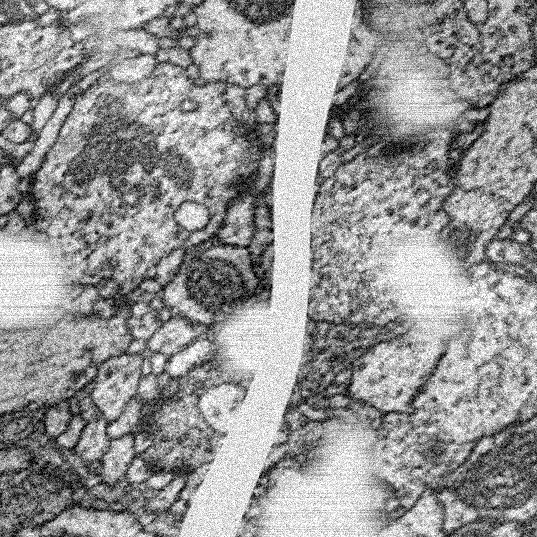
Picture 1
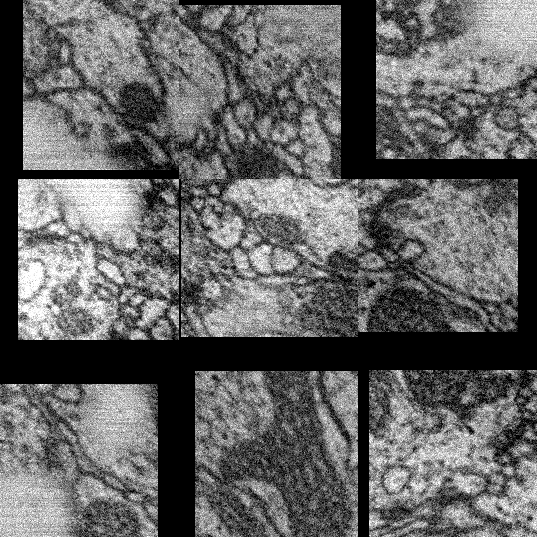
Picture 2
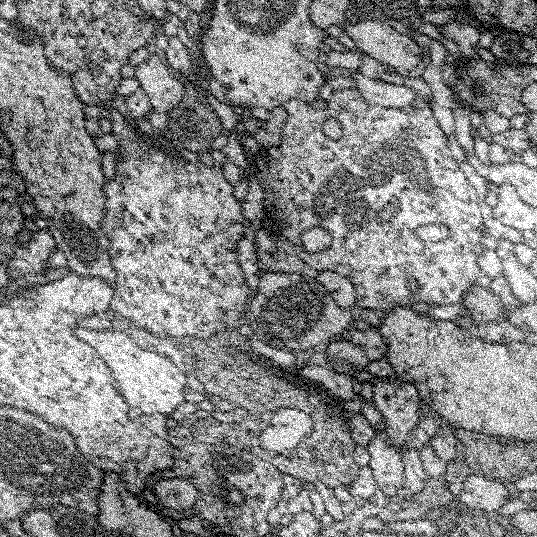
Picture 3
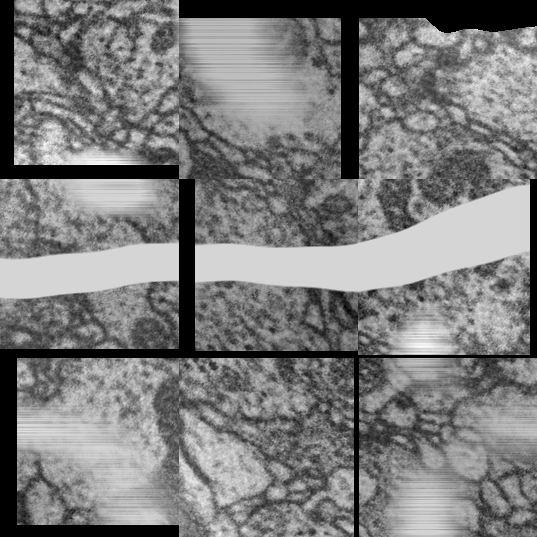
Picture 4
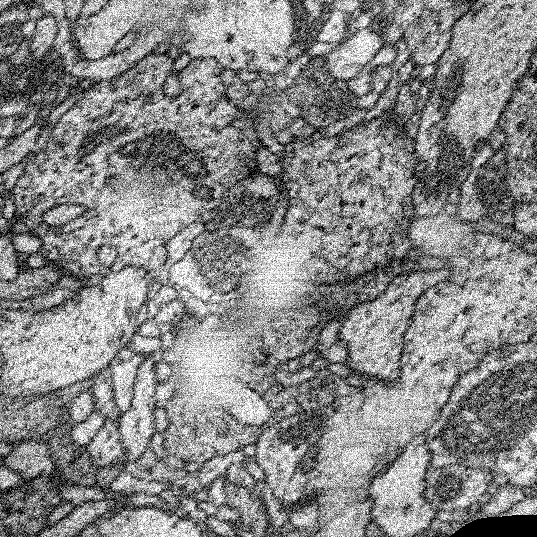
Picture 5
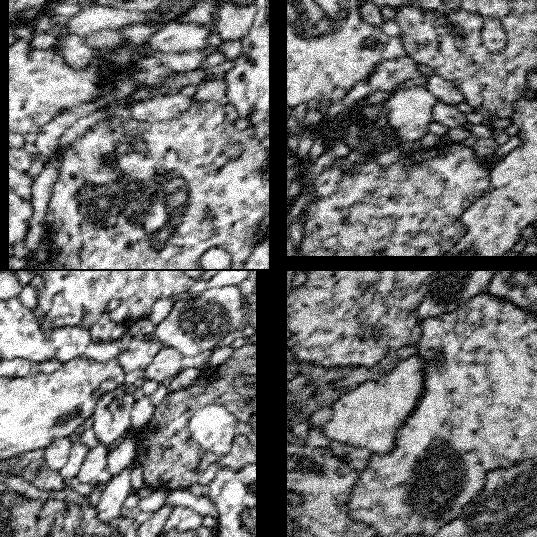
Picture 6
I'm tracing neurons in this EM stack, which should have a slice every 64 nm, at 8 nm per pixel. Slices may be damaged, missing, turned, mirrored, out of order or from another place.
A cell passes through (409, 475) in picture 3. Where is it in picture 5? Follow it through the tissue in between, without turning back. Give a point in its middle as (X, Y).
(106, 448)

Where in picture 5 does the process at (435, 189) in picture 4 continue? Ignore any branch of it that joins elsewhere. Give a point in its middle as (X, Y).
(113, 147)

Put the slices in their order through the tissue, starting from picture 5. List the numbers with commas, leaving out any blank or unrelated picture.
5, 3, 1, 6, 4, 2

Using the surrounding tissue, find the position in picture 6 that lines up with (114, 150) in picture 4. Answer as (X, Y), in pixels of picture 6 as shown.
(515, 134)

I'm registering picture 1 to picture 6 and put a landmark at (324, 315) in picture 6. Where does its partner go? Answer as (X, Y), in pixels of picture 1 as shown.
(329, 280)

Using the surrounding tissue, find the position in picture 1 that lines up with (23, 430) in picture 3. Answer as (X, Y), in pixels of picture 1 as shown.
(519, 439)

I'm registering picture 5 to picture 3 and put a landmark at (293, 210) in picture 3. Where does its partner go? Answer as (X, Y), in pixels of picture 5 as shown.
(226, 165)

